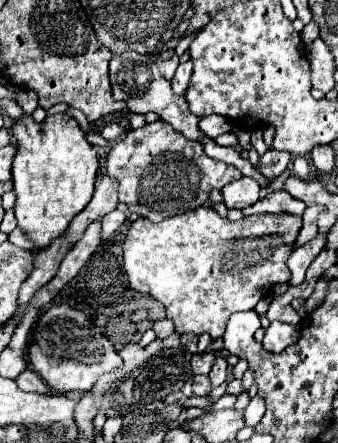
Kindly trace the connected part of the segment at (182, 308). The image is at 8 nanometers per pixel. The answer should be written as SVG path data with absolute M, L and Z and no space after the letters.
M201 205L193 211L185 211L181 215L175 215L175 217L169 217L169 219L163 219L161 223L151 223L149 219L143 219L139 217L137 221L131 223L129 231L127 231L127 237L125 237L125 243L123 243L123 267L125 267L125 273L129 277L129 285L131 289L135 291L141 291L157 301L161 301L167 309L167 319L173 321L175 325L175 331L181 335L181 333L195 333L195 335L201 335L201 333L209 333L211 339L219 339L223 337L225 333L225 325L229 321L229 317L237 311L251 311L259 299L267 297L271 287L277 285L277 283L287 283L291 273L287 269L287 259L293 251L293 243L295 243L295 235L299 233L301 229L301 217L295 217L291 213L277 213L277 215L251 215L251 217L245 217L241 221L225 221L219 217L219 213L211 207L211 205Z

